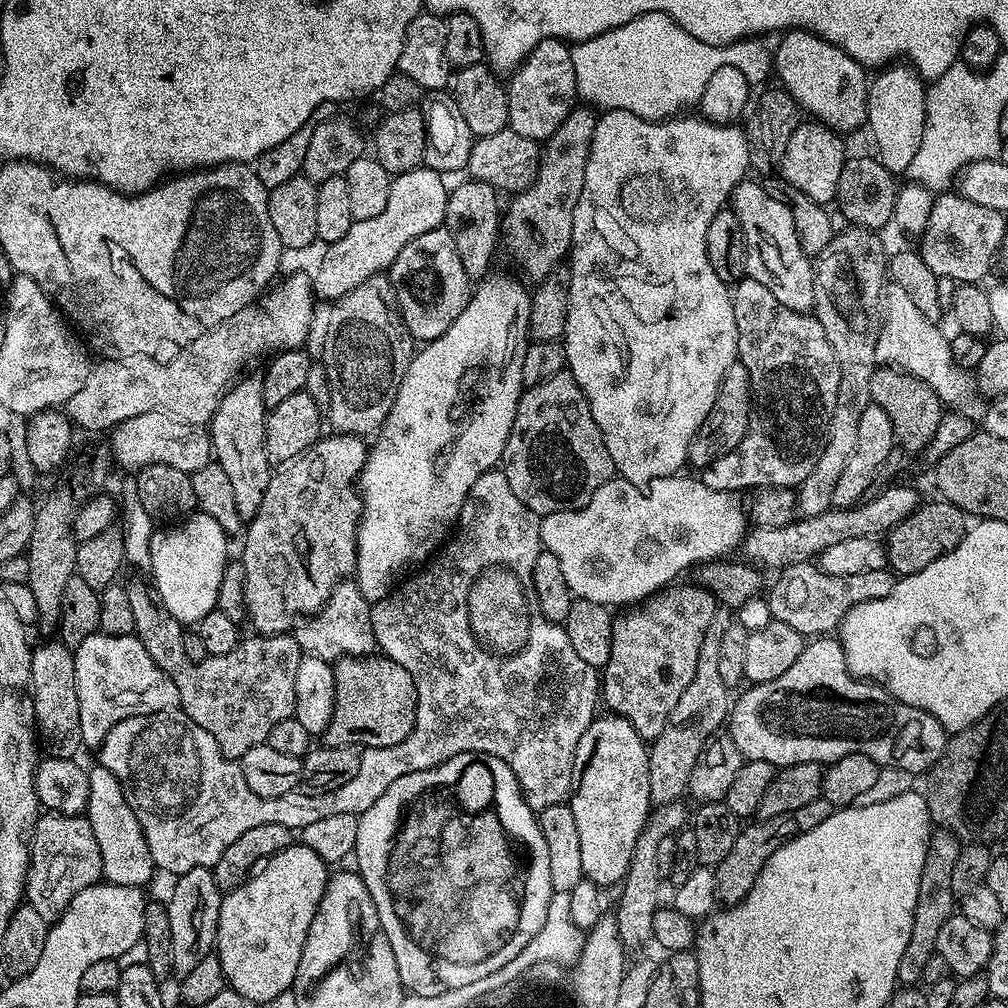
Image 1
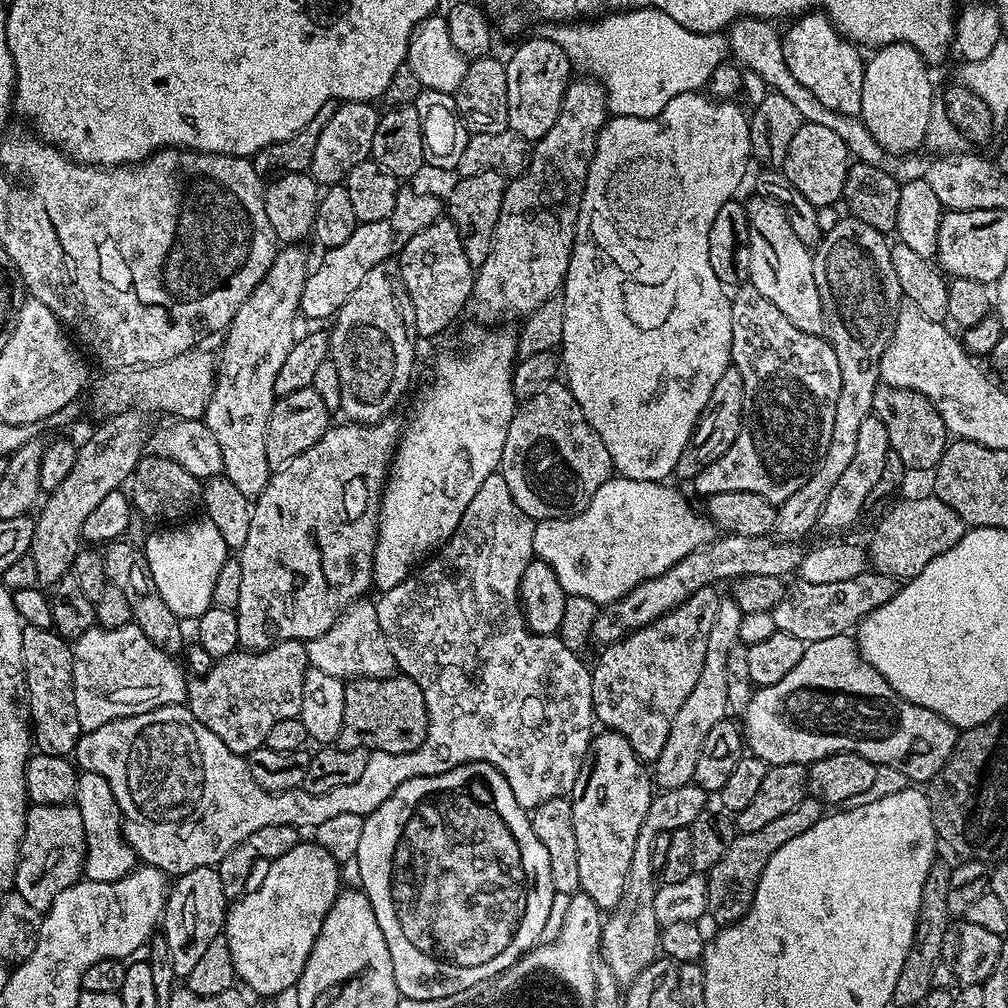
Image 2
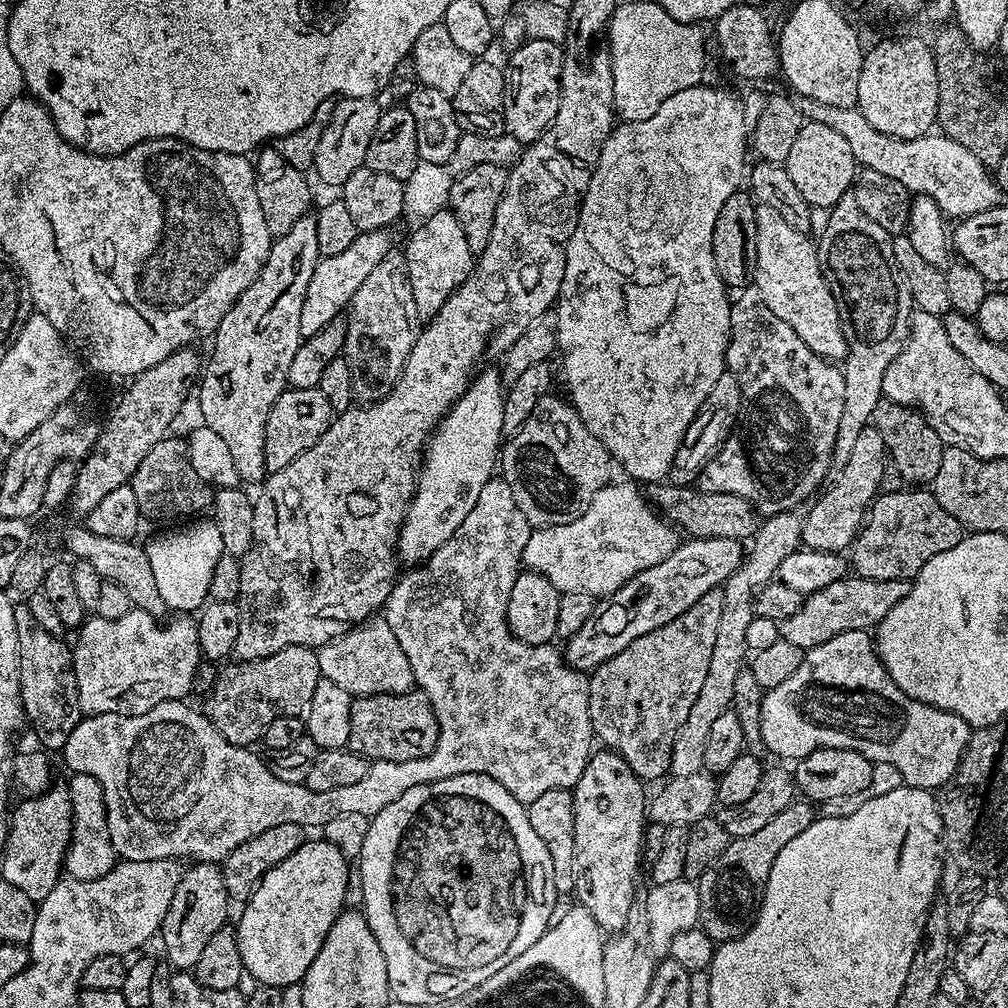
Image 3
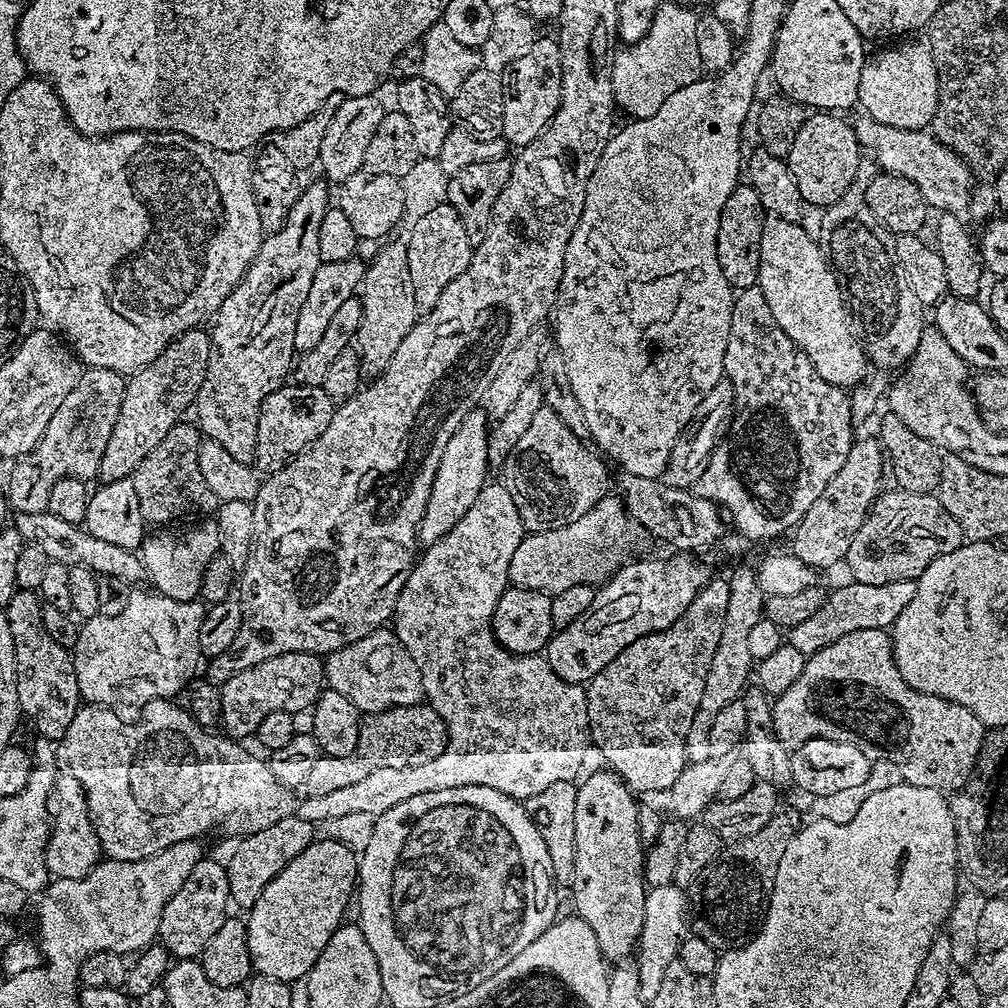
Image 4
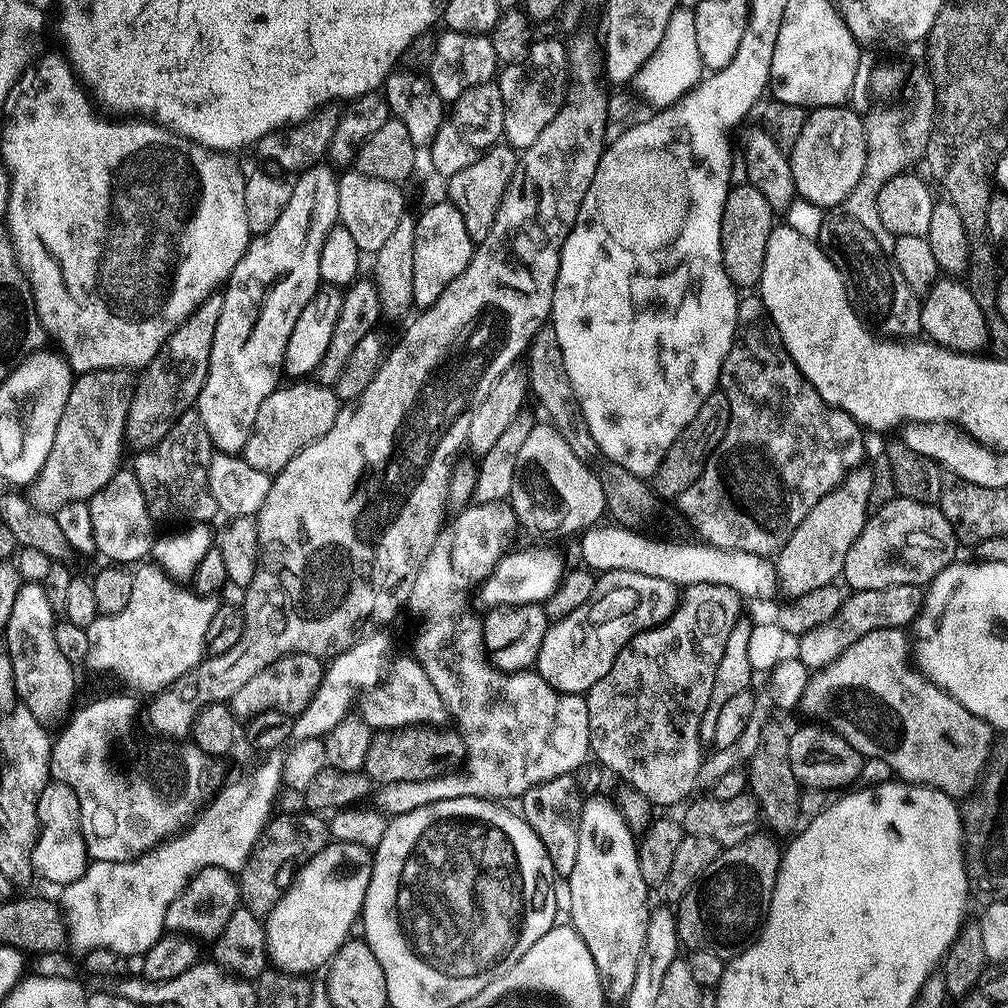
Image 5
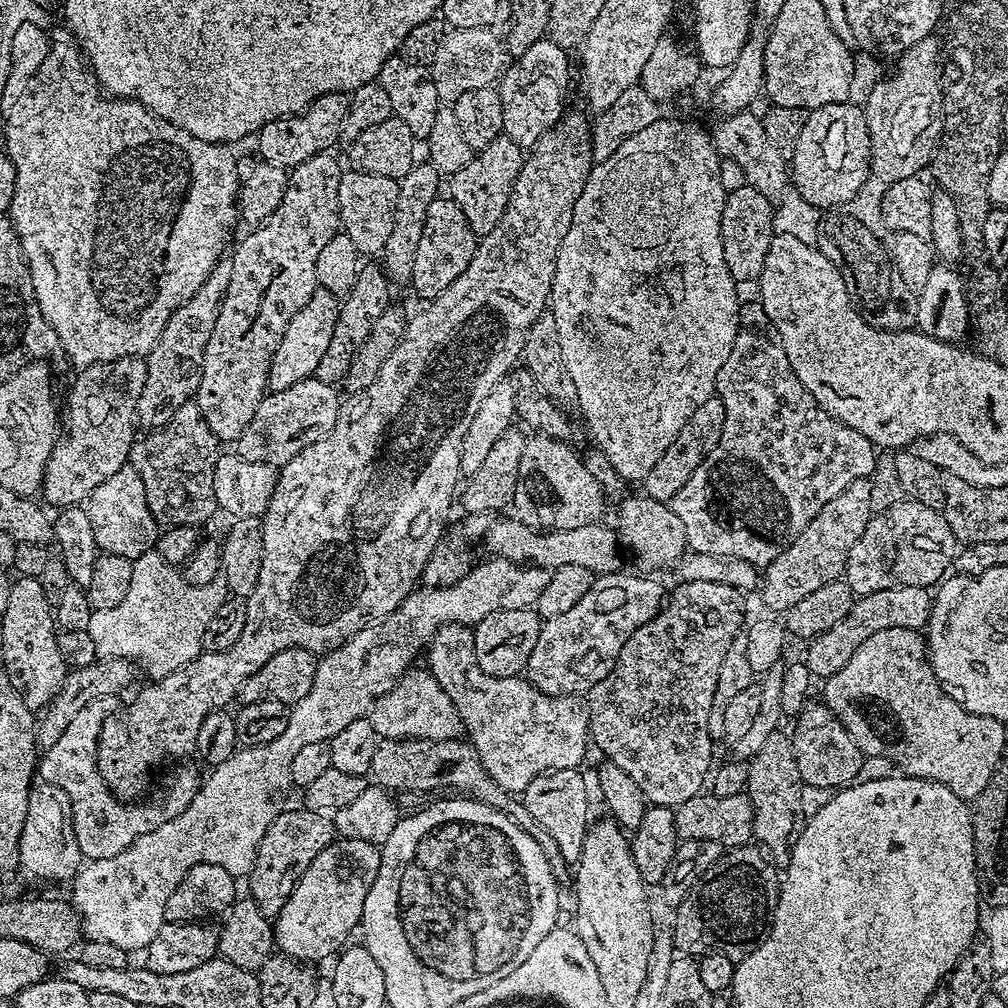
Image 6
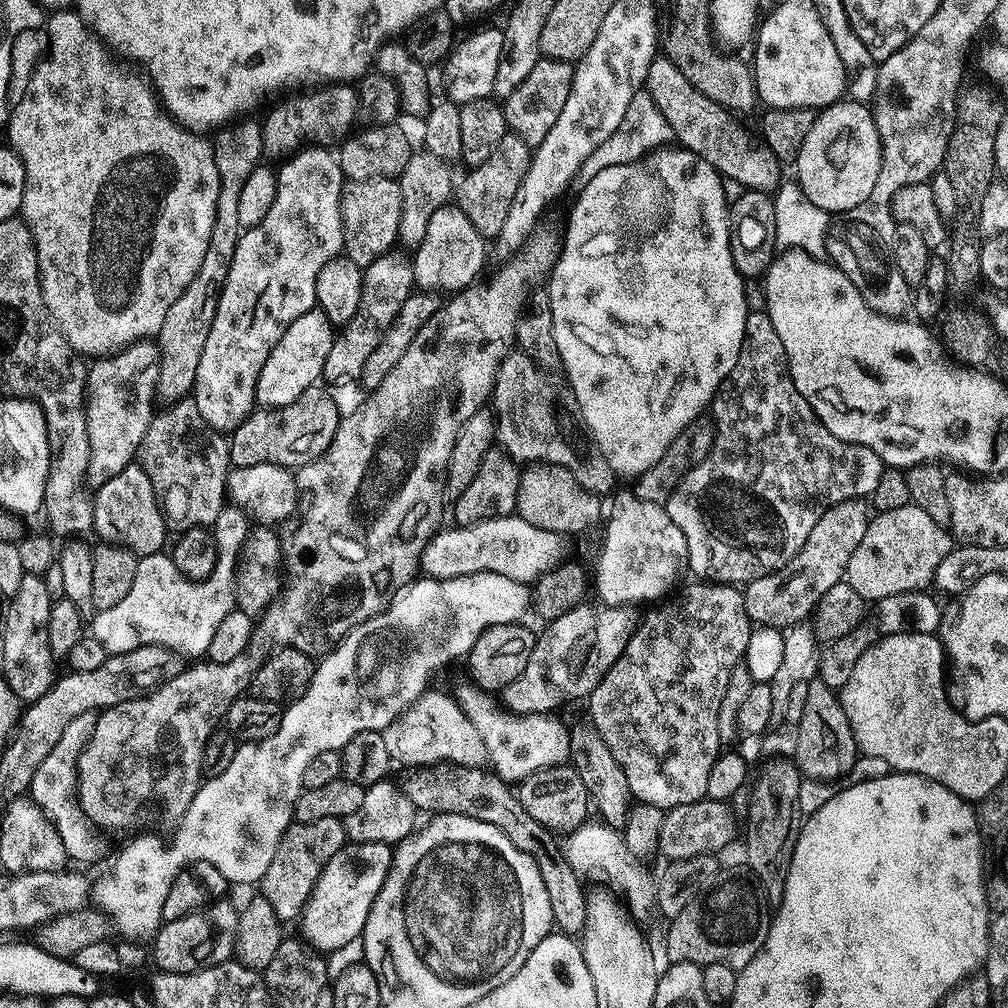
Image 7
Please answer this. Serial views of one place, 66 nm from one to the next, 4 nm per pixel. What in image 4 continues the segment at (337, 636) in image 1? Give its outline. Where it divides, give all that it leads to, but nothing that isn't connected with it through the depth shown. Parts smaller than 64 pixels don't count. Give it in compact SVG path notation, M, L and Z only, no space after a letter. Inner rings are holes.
M391 627L375 628L366 638L327 653L324 674L329 689L346 694L362 714L384 712L387 708L410 706L425 699L422 674Z

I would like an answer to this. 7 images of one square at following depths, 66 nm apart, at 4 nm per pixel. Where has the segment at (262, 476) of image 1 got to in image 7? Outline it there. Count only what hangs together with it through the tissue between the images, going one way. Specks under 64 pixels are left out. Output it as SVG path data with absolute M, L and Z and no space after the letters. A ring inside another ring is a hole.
M309 146L297 152L296 155L287 157L281 163L284 165L278 168L276 172L274 206L270 206L270 211L266 214L266 218L262 218L262 222L258 226L243 229L240 234L240 240L236 243L234 258L230 262L230 274L226 274L226 282L224 287L220 289L218 310L214 314L214 322L210 326L210 335L206 337L206 346L202 346L200 351L196 387L194 389L194 399L198 406L198 411L202 414L202 418L206 418L206 422L215 432L231 434L236 431L238 426L242 426L245 418L252 415L257 407L256 387L258 386L258 378L262 374L262 366L266 366L266 358L270 358L270 350L274 350L274 346L278 346L278 338L282 338L282 334L286 334L286 330L294 321L302 318L302 314L306 314L311 308L317 307L316 279L318 278L318 270L322 270L322 266L327 260L332 260L333 257L343 253L344 227L342 226L342 214L340 213L340 192L344 188L346 177L340 169L339 159L333 153L331 156L328 152L331 151L324 146Z

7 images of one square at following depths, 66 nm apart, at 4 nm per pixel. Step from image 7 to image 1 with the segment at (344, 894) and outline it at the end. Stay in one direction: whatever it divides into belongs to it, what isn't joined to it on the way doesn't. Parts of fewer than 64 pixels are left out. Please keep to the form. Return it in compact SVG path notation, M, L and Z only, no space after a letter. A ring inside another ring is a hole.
M294 842L277 856L263 861L259 871L249 876L244 883L223 893L214 954L220 959L227 987L231 991L252 1004L254 1002L268 1006L274 998L278 998L278 994L292 988L294 978L298 974L302 950L306 946L310 922L314 922L314 914L322 902L322 894L326 894L329 879L330 865L318 858L318 854L310 850L310 846Z

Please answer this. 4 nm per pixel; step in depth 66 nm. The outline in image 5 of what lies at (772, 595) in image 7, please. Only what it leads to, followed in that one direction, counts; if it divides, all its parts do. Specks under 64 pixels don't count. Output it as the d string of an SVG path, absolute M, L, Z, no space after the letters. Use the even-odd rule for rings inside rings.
M854 467L840 484L830 490L830 494L826 494L826 498L822 498L822 502L816 503L814 510L810 510L802 522L798 522L794 534L790 534L774 560L778 586L785 592L785 597L810 594L810 590L818 590L818 586L841 579L846 554L850 554L854 538L862 534L862 526L870 515L871 476L871 467Z

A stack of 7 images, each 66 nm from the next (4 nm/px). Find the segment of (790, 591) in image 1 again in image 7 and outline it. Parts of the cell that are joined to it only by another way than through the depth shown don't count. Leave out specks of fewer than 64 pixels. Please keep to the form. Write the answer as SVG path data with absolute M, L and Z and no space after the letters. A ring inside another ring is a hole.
M921 590L919 592L903 592L902 594L890 594L890 598L882 598L881 600L875 601L874 608L876 608L876 613L873 614L871 613L870 619L858 625L854 630L850 630L850 634L846 634L842 638L838 638L833 644L827 645L819 653L818 656L818 679L821 680L826 686L830 686L833 690L839 690L844 687L844 683L848 681L850 678L850 674L854 670L854 662L858 662L858 658L862 658L862 654L864 651L868 649L868 647L872 644L875 644L877 640L880 639L882 636L893 636L894 634L902 634L903 632L931 632L935 633L937 629L939 629L940 626L940 617L942 615L942 604L939 604L938 601L935 600L934 597L931 596L931 591L928 590Z

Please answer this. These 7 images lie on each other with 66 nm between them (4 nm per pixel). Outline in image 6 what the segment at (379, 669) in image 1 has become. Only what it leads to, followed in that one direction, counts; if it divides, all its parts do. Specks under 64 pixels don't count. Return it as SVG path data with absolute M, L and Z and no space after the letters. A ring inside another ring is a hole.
M381 739L374 750L371 779L379 787L396 792L432 792L435 788L472 788L483 782L484 776L479 760L463 739L455 740L386 740Z

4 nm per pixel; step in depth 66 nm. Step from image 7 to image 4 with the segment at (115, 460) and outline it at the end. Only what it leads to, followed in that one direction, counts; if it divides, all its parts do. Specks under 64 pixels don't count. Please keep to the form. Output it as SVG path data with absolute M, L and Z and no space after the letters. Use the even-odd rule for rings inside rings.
M85 367L78 382L74 382L74 390L70 390L70 394L62 398L62 406L54 410L54 418L50 418L50 426L46 426L36 451L13 463L16 465L6 486L8 506L13 513L47 512L51 487L59 479L69 476L92 482L99 477L106 442L110 442L114 422L118 422L118 410L122 410L125 383L125 377L114 370Z

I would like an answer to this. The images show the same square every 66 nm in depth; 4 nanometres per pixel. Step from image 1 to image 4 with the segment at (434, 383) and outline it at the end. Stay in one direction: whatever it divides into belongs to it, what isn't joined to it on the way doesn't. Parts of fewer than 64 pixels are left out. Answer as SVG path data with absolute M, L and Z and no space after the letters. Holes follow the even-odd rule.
M473 410L461 422L454 438L450 438L450 442L446 442L446 450L442 450L442 462L436 471L434 486L430 490L430 498L426 502L426 510L420 523L418 540L421 545L427 546L441 540L458 522L458 518L462 518L462 514L466 514L466 510L470 510L470 506L474 506L474 498L478 498L478 494L489 479L489 431L488 412Z

